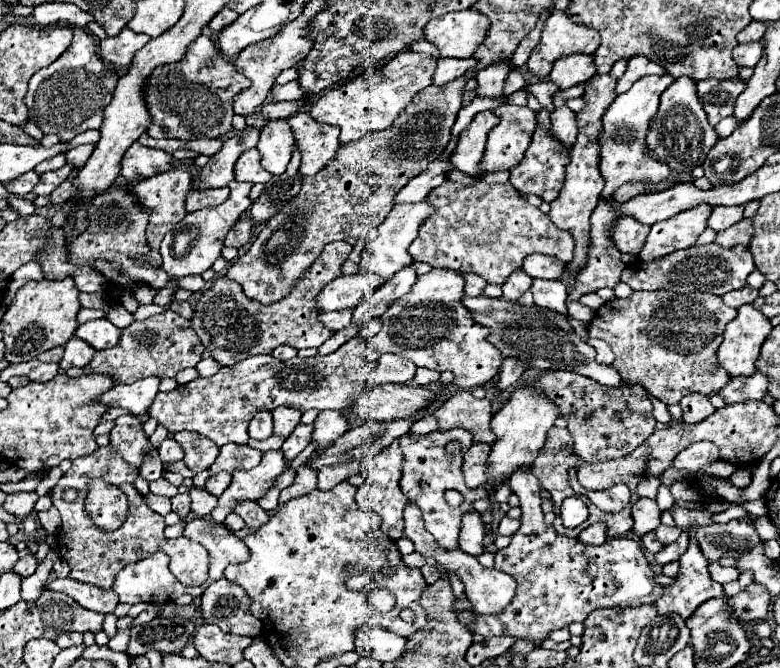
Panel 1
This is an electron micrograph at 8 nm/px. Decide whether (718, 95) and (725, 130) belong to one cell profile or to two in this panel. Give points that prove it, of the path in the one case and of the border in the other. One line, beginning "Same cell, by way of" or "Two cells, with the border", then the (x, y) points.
Two cells, with the border (714, 126), (716, 126), (722, 119), (729, 117), (733, 114)

